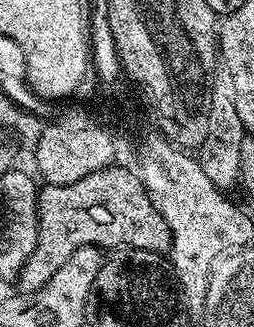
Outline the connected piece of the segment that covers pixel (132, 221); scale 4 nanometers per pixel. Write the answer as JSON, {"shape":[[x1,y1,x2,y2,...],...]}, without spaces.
{"shape":[[111,165,96,173,90,173,88,177,84,177,84,181,76,181,72,185,46,185,39,190,38,193,38,236,36,237,36,249,32,249,32,257,28,257,28,261,22,266,22,271,19,273,16,283,22,287,21,290,26,293,31,293,40,290,44,285,48,285,52,281,52,277,56,274,56,269,60,269,68,261,68,257,72,257,72,253,76,253,78,247,99,247,102,243,132,243,138,244,139,249,150,251,150,245,156,245,156,252,166,253,171,249,171,231,168,227,168,222,164,221,164,217,157,212,155,205,149,199,145,185,142,183,141,177,137,170,126,167,118,167,119,165]]}

